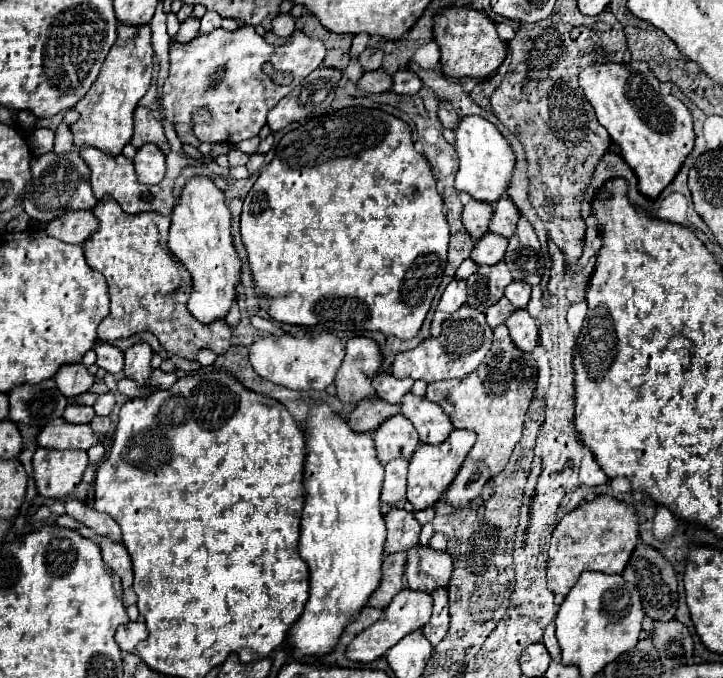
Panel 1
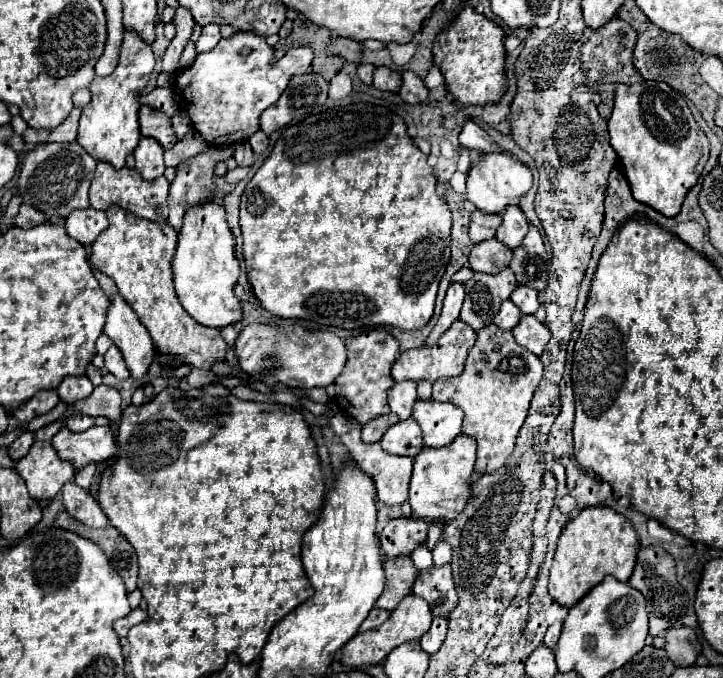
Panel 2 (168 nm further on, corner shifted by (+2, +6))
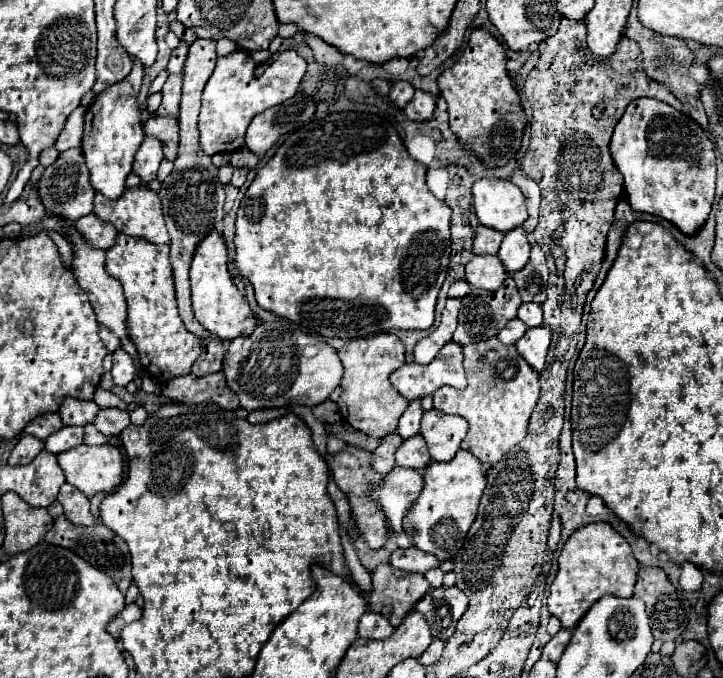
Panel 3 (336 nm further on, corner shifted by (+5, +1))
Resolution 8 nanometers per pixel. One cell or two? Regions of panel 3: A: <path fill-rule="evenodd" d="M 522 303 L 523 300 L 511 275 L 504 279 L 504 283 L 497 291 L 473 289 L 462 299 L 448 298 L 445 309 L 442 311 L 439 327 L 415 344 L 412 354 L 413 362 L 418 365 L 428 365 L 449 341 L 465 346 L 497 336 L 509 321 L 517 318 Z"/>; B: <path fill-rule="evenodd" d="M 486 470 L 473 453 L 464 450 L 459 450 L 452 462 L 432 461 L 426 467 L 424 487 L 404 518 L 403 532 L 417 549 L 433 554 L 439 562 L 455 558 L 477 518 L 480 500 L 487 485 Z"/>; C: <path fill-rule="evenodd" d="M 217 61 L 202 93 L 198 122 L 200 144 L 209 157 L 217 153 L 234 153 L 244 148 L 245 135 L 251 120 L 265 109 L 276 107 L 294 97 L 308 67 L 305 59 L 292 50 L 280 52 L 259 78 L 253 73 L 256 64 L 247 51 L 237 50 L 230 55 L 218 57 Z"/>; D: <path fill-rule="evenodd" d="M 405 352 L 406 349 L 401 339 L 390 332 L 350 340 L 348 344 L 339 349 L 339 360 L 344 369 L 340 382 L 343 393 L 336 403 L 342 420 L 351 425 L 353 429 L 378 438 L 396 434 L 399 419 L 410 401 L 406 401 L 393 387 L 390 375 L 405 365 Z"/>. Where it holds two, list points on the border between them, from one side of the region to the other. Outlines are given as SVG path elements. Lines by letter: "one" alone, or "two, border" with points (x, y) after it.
A: two, border (460, 299), (461, 305), (457, 316), (457, 326), (452, 334), (452, 340)
B: one
C: one
D: one

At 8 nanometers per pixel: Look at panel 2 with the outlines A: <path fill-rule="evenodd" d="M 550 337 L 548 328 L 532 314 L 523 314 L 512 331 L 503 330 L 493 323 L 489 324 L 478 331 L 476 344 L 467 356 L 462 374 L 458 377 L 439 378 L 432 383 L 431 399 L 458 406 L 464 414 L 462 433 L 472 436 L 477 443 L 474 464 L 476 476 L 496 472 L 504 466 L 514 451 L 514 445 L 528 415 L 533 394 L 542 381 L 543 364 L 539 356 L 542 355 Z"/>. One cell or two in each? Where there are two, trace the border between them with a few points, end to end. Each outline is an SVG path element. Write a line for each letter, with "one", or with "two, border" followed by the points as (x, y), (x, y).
A: two, border (511, 331), (511, 334), (518, 343), (538, 356)

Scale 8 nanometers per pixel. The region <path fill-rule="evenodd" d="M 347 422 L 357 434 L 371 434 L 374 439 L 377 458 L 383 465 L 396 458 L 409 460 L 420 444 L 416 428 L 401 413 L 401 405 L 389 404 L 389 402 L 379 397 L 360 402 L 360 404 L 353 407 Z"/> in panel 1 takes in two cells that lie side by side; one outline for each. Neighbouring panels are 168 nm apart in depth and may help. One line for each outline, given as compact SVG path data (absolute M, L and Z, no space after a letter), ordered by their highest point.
M381 398L370 399L351 410L348 424L357 434L371 434L389 417L401 413L401 405L389 404Z
M402 413L383 421L371 436L377 458L383 465L396 458L409 460L420 444L416 428Z

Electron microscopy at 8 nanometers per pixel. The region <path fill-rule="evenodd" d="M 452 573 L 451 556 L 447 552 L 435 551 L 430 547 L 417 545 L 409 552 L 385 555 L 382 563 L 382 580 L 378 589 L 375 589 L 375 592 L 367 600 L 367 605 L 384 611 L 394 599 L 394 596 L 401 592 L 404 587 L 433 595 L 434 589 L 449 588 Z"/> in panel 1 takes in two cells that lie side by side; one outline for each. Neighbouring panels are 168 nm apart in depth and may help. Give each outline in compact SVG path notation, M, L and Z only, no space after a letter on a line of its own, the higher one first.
M417 545L405 554L407 588L430 595L433 595L434 589L449 588L453 563L447 552Z
M402 552L385 555L382 563L382 580L378 589L375 589L367 600L368 606L384 611L394 596L407 587L405 583L406 561L407 555Z

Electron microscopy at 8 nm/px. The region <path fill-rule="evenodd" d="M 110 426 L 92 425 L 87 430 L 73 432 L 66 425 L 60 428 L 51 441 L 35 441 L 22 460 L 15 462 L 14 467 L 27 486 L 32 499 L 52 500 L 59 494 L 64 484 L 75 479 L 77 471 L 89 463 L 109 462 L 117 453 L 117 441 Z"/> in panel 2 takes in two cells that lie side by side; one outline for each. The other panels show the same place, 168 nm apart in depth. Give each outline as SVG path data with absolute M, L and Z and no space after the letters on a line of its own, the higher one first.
M66 425L60 428L52 437L51 444L60 458L72 462L77 471L87 466L89 463L100 463L104 460L109 462L117 453L117 441L114 437L110 426L92 425L87 430L81 432L73 432Z
M35 441L26 456L14 464L36 501L52 500L77 472L72 462L60 458L51 441Z

